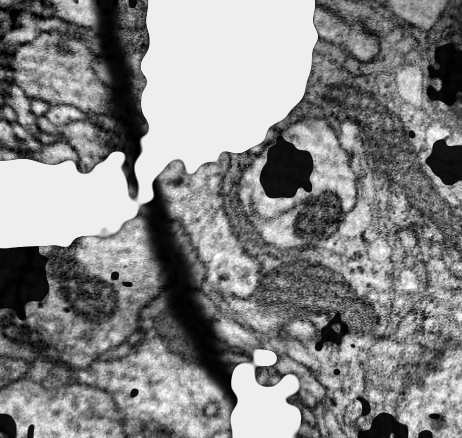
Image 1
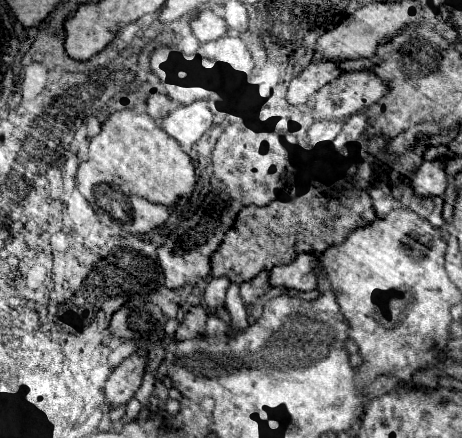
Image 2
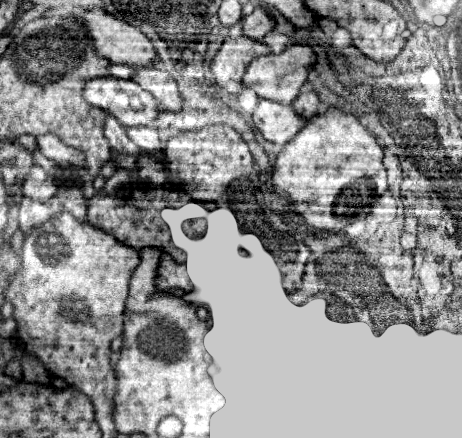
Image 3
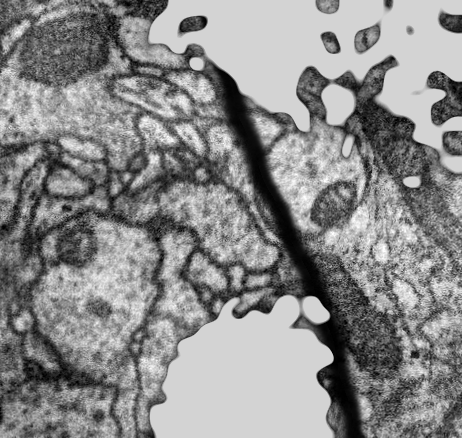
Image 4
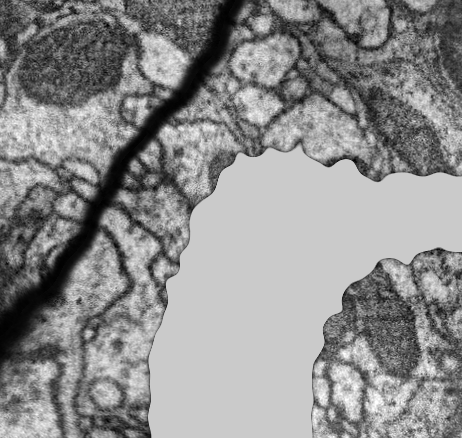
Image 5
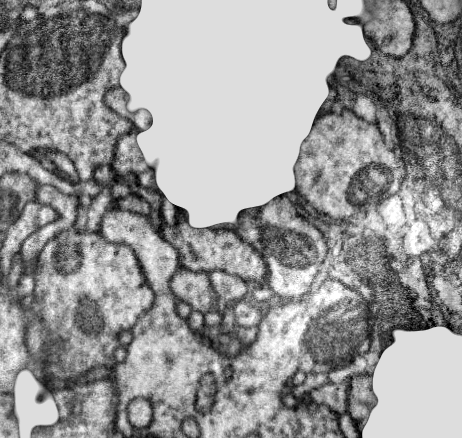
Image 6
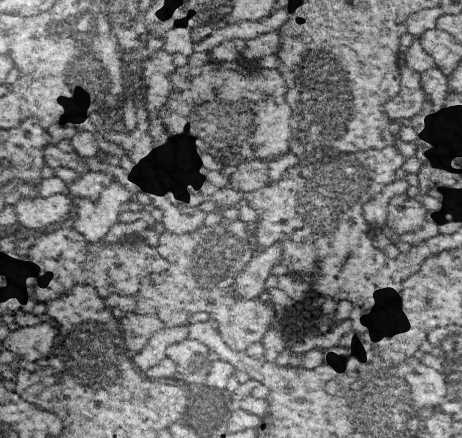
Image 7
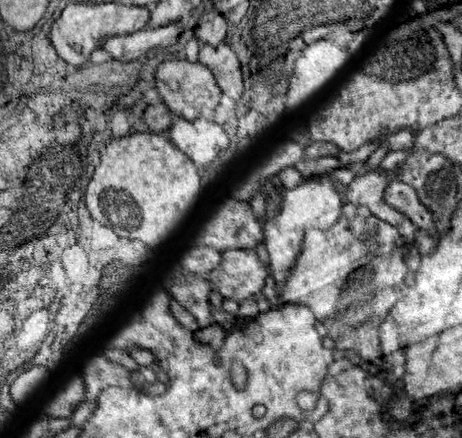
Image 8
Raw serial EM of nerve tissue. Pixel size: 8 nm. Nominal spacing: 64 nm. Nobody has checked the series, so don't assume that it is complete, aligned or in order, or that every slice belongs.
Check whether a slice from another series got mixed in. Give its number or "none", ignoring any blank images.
7

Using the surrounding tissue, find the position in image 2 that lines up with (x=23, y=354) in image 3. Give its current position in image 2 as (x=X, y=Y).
(x=438, y=354)

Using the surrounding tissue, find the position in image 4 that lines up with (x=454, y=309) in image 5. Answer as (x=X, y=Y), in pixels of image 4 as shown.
(x=439, y=320)

